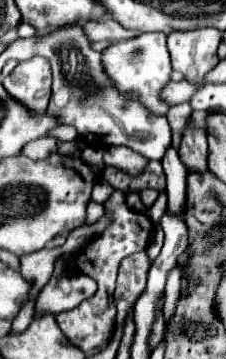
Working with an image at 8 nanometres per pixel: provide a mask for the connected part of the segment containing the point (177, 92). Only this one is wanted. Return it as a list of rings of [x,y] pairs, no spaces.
[[[181,80],[181,82],[171,82],[171,84],[163,86],[163,90],[159,92],[159,98],[165,104],[177,106],[177,104],[187,102],[191,98],[191,92],[195,92],[195,88],[191,88],[191,84],[187,84],[185,80]]]

